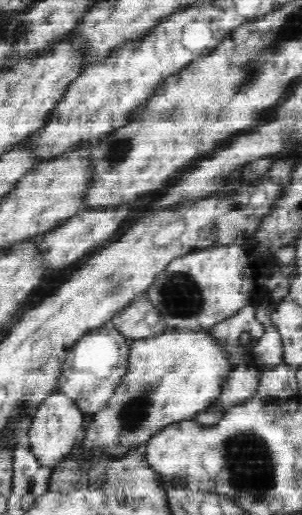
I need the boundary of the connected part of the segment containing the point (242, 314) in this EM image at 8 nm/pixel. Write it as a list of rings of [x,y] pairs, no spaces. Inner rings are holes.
[[[245,303],[233,315],[229,315],[227,319],[223,319],[223,321],[212,326],[212,332],[220,337],[220,340],[226,343],[231,350],[236,347],[237,337],[241,333],[247,332],[252,335],[253,339],[260,339],[264,333],[264,328],[263,324],[257,320],[255,310],[255,305]]]

